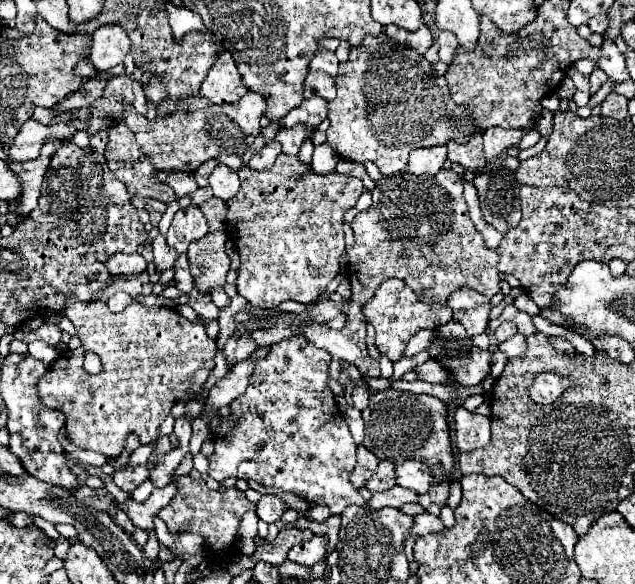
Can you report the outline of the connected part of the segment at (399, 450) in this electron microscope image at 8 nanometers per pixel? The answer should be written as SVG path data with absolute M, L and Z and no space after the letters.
M385 390L371 396L369 406L363 410L365 420L365 448L369 448L379 460L391 460L403 464L403 460L419 460L433 472L433 488L419 496L419 504L429 514L439 514L449 496L449 476L453 472L453 448L447 424L447 406L427 394L411 394L401 390Z

